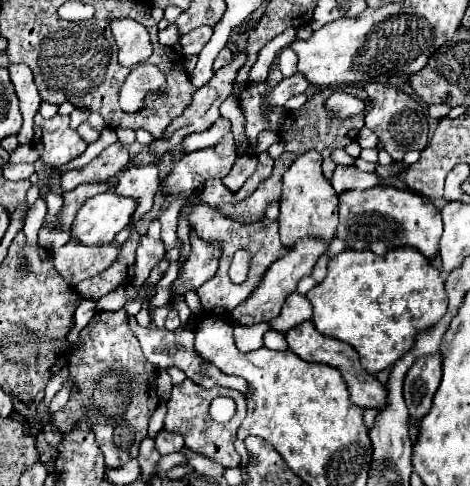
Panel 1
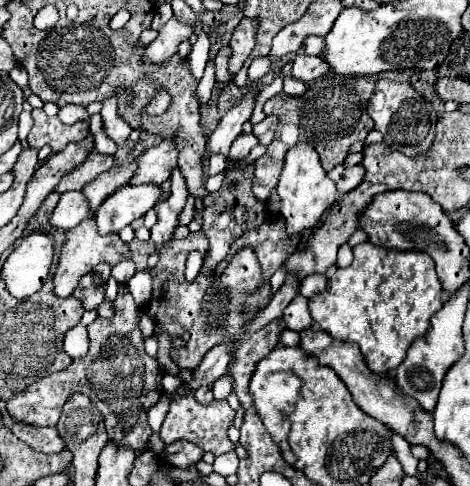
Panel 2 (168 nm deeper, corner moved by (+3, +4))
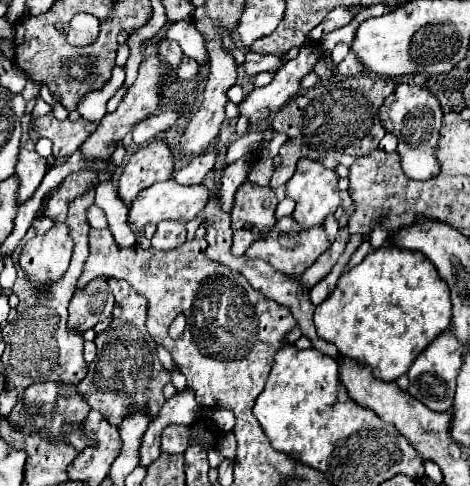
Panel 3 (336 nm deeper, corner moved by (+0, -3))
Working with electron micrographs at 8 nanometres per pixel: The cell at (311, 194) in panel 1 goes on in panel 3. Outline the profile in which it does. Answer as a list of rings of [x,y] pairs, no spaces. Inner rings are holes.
[[[301,158],[297,162],[297,170],[293,174],[293,178],[287,182],[285,186],[285,196],[295,200],[295,210],[293,210],[293,220],[297,224],[301,224],[303,228],[313,228],[313,226],[321,226],[325,222],[325,218],[329,214],[333,214],[339,204],[339,188],[337,188],[337,174],[333,170],[327,170],[325,166],[321,166],[315,160],[309,158]]]

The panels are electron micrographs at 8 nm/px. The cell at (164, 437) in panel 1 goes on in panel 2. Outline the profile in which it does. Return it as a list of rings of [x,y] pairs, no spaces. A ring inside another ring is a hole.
[[[178,441],[178,443],[166,445],[166,449],[164,449],[164,459],[170,465],[176,465],[180,469],[188,469],[188,467],[196,465],[202,459],[202,455],[204,455],[204,451],[188,441]]]

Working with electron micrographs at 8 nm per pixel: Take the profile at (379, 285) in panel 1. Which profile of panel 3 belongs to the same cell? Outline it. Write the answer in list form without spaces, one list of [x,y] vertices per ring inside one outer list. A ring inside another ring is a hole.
[[[383,246],[369,252],[359,266],[351,268],[337,280],[331,296],[315,308],[313,322],[319,336],[333,342],[343,356],[371,366],[375,378],[393,382],[401,374],[405,374],[413,360],[425,350],[425,346],[451,324],[449,286],[421,252]]]

